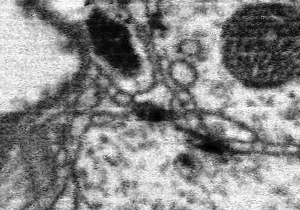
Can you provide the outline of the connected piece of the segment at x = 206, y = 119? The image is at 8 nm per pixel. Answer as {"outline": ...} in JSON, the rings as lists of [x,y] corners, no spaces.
{"outline":[[[196,111],[201,119],[202,126],[207,129],[211,135],[220,137],[221,142],[229,140],[237,140],[238,142],[256,142],[257,136],[253,130],[246,128],[238,122],[229,118],[220,116],[220,114],[205,113]]]}

